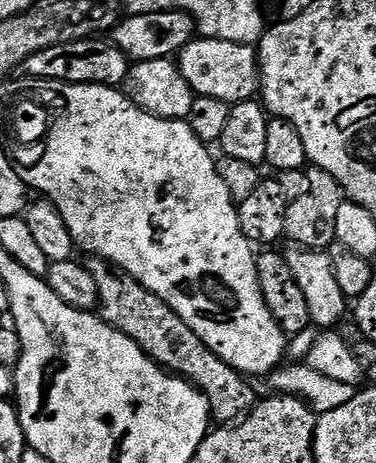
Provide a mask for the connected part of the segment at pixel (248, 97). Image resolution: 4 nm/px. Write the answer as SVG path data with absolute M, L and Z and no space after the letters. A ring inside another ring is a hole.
M197 36L183 47L176 63L183 72L183 80L191 84L194 95L199 98L223 100L230 104L252 102L258 97L261 89L259 54L247 42Z

